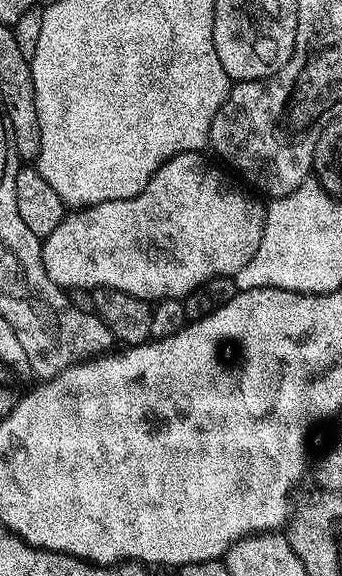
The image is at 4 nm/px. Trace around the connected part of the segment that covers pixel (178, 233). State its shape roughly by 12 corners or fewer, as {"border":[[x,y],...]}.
{"border":[[204,153],[66,213],[68,292],[184,300],[240,272],[266,207]]}

